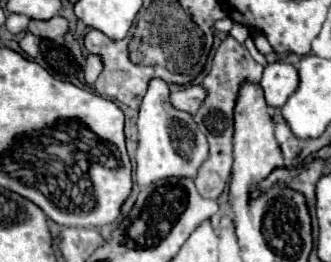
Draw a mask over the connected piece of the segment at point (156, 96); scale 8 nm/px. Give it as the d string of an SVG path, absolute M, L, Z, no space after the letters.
M150 80L148 92L138 114L138 150L136 150L136 184L148 186L162 178L196 178L196 170L208 158L208 140L196 126L192 114L176 110L168 102L170 88L162 80Z

